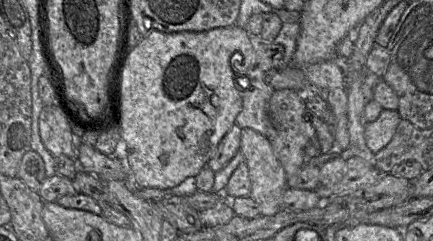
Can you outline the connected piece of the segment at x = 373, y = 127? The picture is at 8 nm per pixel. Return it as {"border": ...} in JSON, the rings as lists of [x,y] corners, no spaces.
{"border":[[[383,109],[376,120],[366,123],[364,138],[368,148],[374,154],[391,141],[400,120],[397,110]]]}

